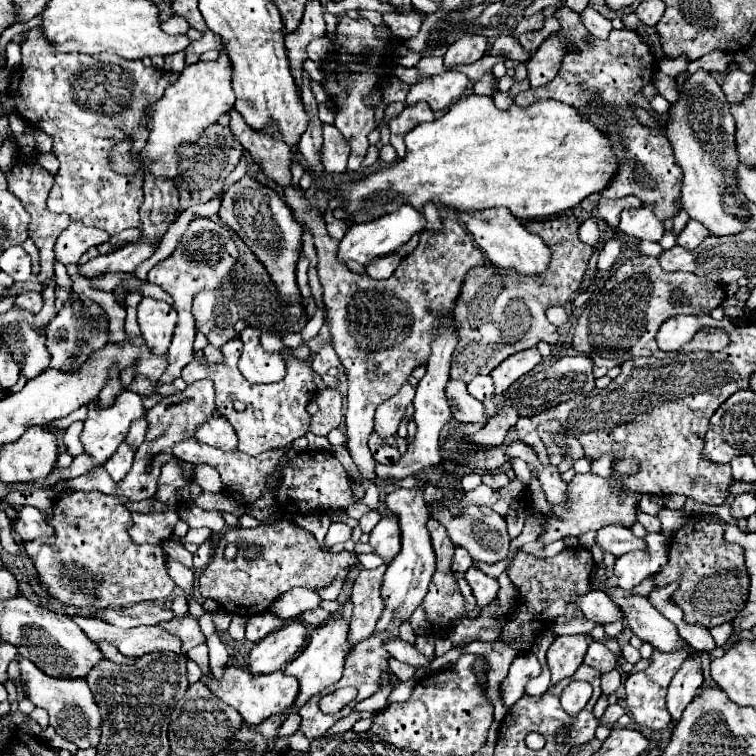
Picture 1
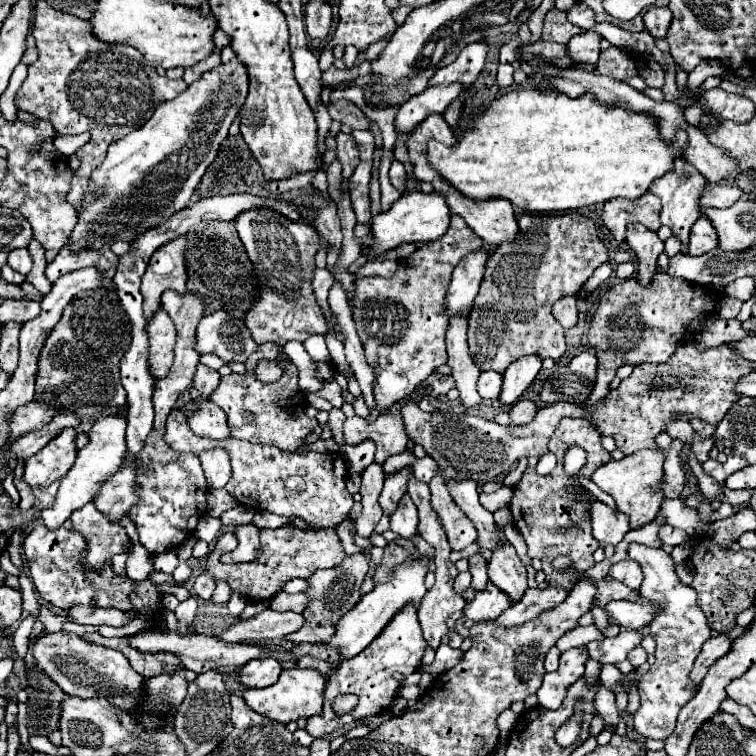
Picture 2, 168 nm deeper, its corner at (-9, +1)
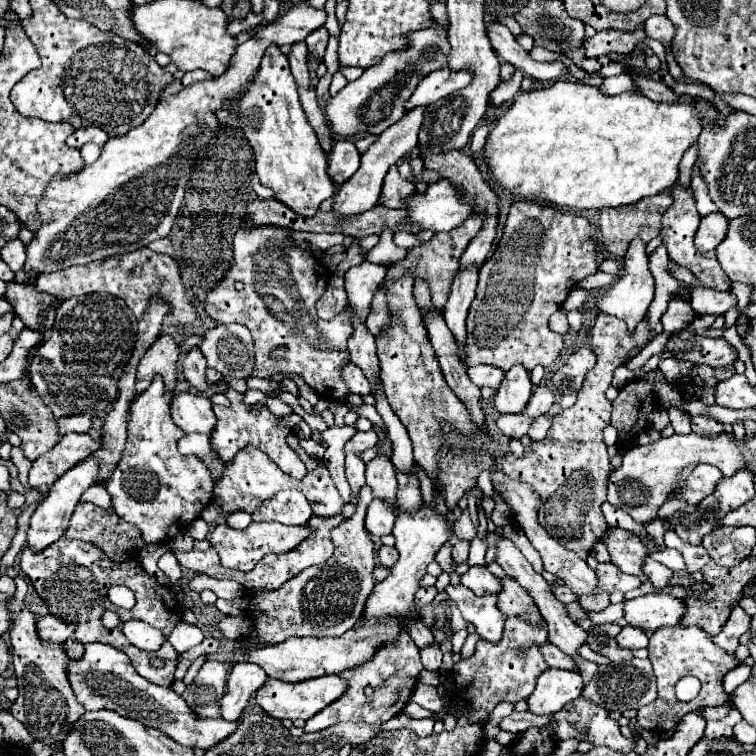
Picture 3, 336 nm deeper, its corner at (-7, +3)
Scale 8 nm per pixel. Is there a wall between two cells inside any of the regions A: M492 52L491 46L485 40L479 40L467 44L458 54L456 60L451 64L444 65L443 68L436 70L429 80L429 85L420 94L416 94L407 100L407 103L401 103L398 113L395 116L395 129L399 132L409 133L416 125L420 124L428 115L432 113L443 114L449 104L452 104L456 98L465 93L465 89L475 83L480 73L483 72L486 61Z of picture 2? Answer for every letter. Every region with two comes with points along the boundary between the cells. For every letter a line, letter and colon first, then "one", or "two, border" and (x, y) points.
A: two, border (429, 85), (459, 81), (466, 87)

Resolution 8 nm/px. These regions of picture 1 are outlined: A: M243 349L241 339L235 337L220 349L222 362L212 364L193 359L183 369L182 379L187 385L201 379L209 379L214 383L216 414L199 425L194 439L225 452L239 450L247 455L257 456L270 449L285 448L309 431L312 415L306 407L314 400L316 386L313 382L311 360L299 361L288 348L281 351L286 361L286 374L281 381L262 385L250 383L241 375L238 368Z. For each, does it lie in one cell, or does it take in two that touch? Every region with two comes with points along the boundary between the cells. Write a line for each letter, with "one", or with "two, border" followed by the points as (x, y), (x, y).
A: two, border (216, 414), (221, 415), (234, 430), (237, 449)

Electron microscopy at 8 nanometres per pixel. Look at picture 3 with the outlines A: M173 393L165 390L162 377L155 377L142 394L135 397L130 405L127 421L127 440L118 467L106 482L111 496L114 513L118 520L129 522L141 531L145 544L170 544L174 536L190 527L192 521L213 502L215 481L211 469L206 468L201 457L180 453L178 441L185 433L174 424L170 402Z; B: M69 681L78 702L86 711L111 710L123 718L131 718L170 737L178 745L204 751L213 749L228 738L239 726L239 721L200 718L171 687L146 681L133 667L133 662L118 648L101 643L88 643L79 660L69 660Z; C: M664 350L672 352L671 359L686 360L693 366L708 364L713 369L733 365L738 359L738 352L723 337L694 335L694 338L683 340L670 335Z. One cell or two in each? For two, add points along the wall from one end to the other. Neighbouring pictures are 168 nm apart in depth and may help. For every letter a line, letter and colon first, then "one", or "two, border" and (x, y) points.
A: one
B: one
C: one

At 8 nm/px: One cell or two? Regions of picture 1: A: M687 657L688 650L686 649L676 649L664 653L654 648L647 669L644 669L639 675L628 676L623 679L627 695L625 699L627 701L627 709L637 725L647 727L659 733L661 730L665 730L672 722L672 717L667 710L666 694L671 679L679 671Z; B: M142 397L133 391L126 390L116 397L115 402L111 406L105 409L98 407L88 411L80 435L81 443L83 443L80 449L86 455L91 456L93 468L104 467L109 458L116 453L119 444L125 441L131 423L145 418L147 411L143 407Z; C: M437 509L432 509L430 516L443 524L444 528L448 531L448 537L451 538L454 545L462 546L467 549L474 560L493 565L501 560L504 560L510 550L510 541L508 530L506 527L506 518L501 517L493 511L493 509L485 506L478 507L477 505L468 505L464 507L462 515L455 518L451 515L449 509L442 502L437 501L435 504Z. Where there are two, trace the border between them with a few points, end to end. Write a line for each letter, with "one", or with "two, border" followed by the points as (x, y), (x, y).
A: one
B: one
C: one

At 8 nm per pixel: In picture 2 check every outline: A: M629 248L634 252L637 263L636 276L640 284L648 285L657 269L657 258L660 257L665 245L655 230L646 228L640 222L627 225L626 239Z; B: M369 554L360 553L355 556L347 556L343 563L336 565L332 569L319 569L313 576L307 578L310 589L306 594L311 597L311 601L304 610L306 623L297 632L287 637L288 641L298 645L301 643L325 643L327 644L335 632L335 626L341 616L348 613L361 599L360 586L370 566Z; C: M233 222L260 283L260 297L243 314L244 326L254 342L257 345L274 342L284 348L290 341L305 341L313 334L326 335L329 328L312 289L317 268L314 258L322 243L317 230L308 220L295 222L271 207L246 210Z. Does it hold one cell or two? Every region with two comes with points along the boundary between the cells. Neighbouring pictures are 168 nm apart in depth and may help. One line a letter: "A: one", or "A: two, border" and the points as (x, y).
A: one
B: one
C: one

